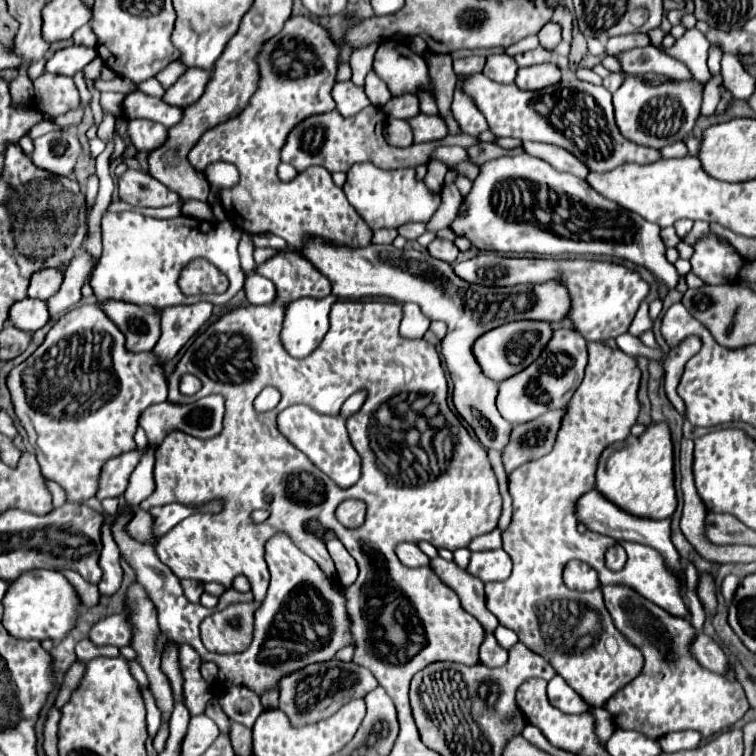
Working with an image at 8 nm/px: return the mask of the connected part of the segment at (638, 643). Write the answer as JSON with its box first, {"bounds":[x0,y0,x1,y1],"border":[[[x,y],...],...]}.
{"bounds":[604,585,750,739],"border":[[[606,585],[604,605],[616,629],[644,655],[642,673],[606,703],[606,711],[612,715],[616,727],[640,731],[648,735],[648,739],[660,739],[672,731],[694,729],[700,731],[704,739],[710,739],[742,719],[750,707],[742,685],[696,663],[696,657],[688,651],[696,637],[696,629],[688,619],[668,615],[662,607],[656,607],[624,585]]]}

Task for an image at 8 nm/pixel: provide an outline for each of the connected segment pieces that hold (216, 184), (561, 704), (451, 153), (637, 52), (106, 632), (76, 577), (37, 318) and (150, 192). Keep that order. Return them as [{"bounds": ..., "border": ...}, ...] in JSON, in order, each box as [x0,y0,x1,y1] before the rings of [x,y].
[{"bounds":[206,163,238,203],"border":[[[212,163],[208,169],[206,169],[206,179],[210,181],[210,197],[208,197],[208,203],[218,203],[220,197],[218,197],[218,191],[224,189],[224,187],[234,187],[238,183],[238,171],[234,165],[230,163]]]},{"bounds":[548,675,588,713],"border":[[[558,675],[548,681],[548,699],[562,713],[584,713],[584,711],[588,711],[588,705],[582,701],[582,697],[578,693],[574,693],[574,689]]]},{"bounds":[432,147,468,165],"border":[[[438,147],[438,151],[432,157],[442,159],[448,165],[454,165],[458,161],[468,161],[468,153],[462,147]]]},{"bounds":[616,45,692,79],"border":[[[654,45],[648,47],[634,47],[628,51],[622,51],[616,55],[620,61],[620,67],[626,75],[644,75],[644,73],[658,73],[672,79],[690,79],[692,73],[688,67],[662,51],[658,51]]]},{"bounds":[88,607,132,647],"border":[[[126,607],[122,613],[110,615],[106,619],[100,619],[98,623],[94,623],[88,637],[96,647],[102,647],[102,645],[128,647],[132,643],[130,607]]]},{"bounds":[62,569,100,607],"border":[[[66,569],[66,571],[62,571],[62,573],[64,573],[64,577],[76,587],[76,591],[78,591],[78,595],[80,595],[80,599],[82,599],[82,603],[84,603],[86,607],[98,605],[98,601],[100,601],[98,585],[94,585],[94,583],[90,583],[90,581],[86,581],[86,579],[82,579],[82,575],[76,573],[76,571]]]},{"bounds":[10,297,50,333],"border":[[[28,297],[28,299],[14,303],[10,309],[10,321],[28,333],[42,329],[48,319],[50,319],[50,313],[48,313],[46,301],[40,301],[40,299]]]},{"bounds":[118,169,180,207],"border":[[[128,169],[118,179],[118,189],[122,201],[140,207],[166,207],[180,201],[180,197],[174,191],[164,187],[150,173],[136,169]]]}]

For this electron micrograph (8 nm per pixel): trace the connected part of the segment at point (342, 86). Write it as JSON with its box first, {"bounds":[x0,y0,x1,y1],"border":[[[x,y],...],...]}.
{"bounds":[332,81,370,117],"border":[[[352,81],[336,83],[332,89],[332,97],[336,101],[336,109],[344,117],[352,117],[370,105],[370,99],[366,97],[364,89],[356,87]]]}

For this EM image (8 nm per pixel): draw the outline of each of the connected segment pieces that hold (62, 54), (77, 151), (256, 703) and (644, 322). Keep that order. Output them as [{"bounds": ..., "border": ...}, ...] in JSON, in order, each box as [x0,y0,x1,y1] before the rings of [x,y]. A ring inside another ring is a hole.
[{"bounds":[46,45,96,77],"border":[[[72,45],[66,49],[56,51],[48,63],[46,63],[46,71],[48,73],[56,73],[56,75],[68,75],[74,77],[78,71],[82,71],[92,59],[96,57],[96,51],[92,47],[80,47],[80,45]]]},{"bounds":[32,131,82,175],"border":[[[50,131],[34,141],[32,161],[36,167],[46,169],[54,175],[68,175],[78,157],[82,155],[82,145],[70,131]]]},{"bounds":[220,685,264,727],"border":[[[240,685],[226,687],[220,697],[220,705],[222,705],[224,713],[230,717],[230,721],[242,723],[246,727],[252,727],[256,717],[264,711],[260,697],[254,691],[240,687]]]},{"bounds":[628,301,652,337],"border":[[[644,301],[644,303],[640,305],[640,309],[638,309],[638,313],[636,313],[636,317],[634,317],[628,333],[634,335],[634,337],[640,337],[644,331],[650,331],[650,329],[652,329],[652,321],[650,321],[650,317],[648,317],[648,303]]]}]

